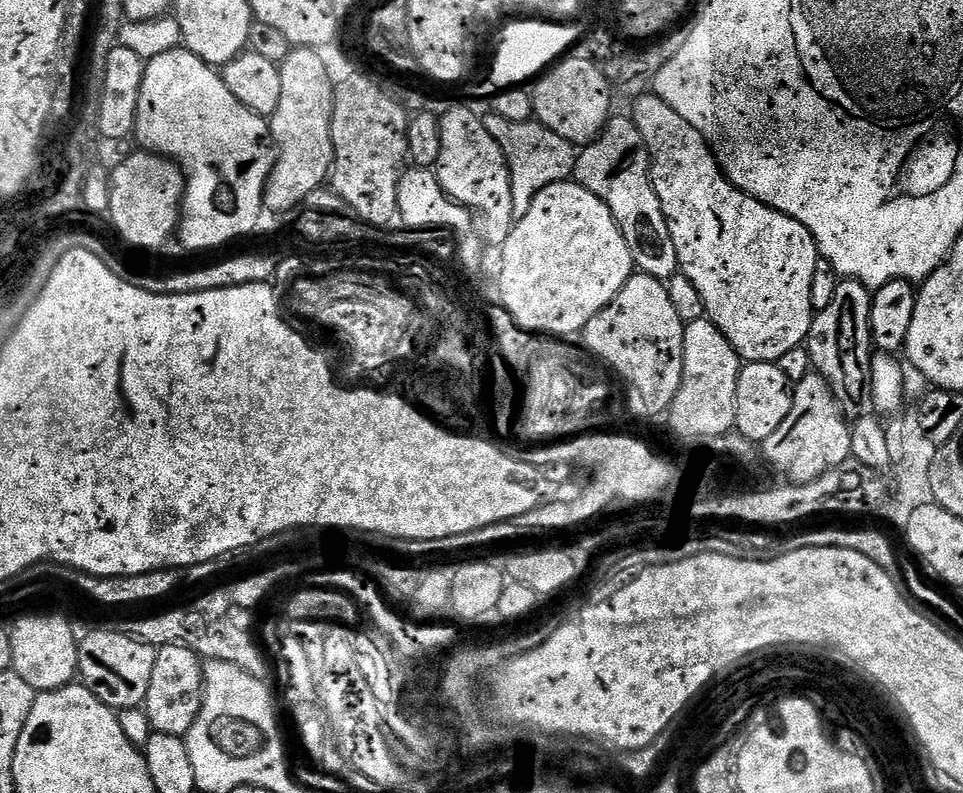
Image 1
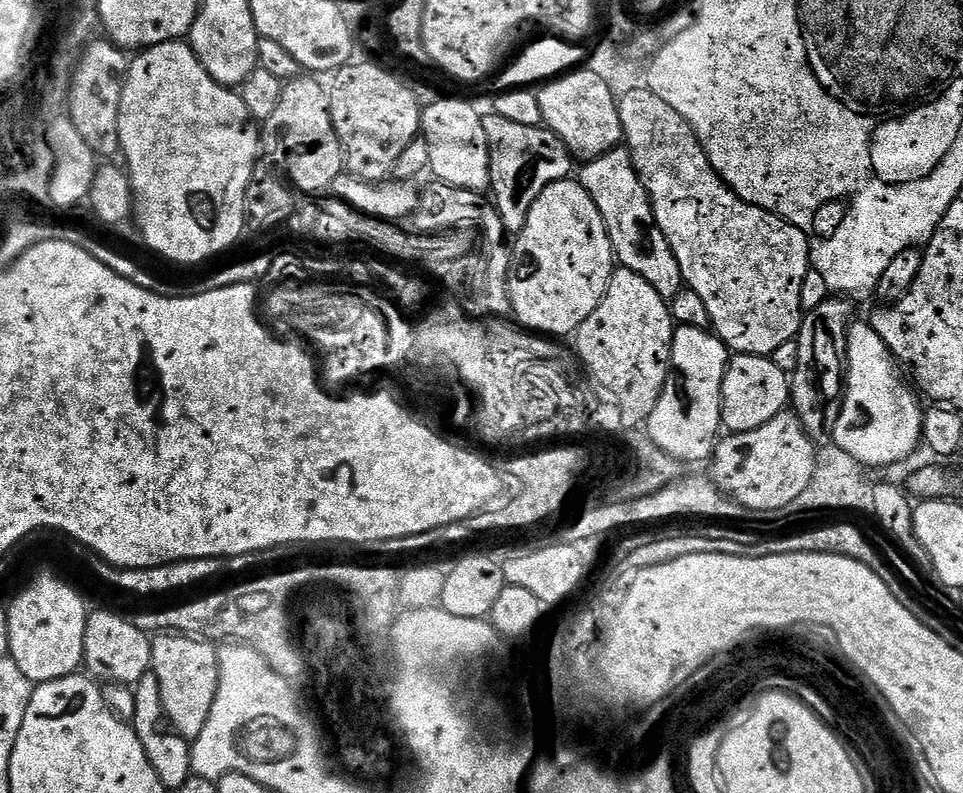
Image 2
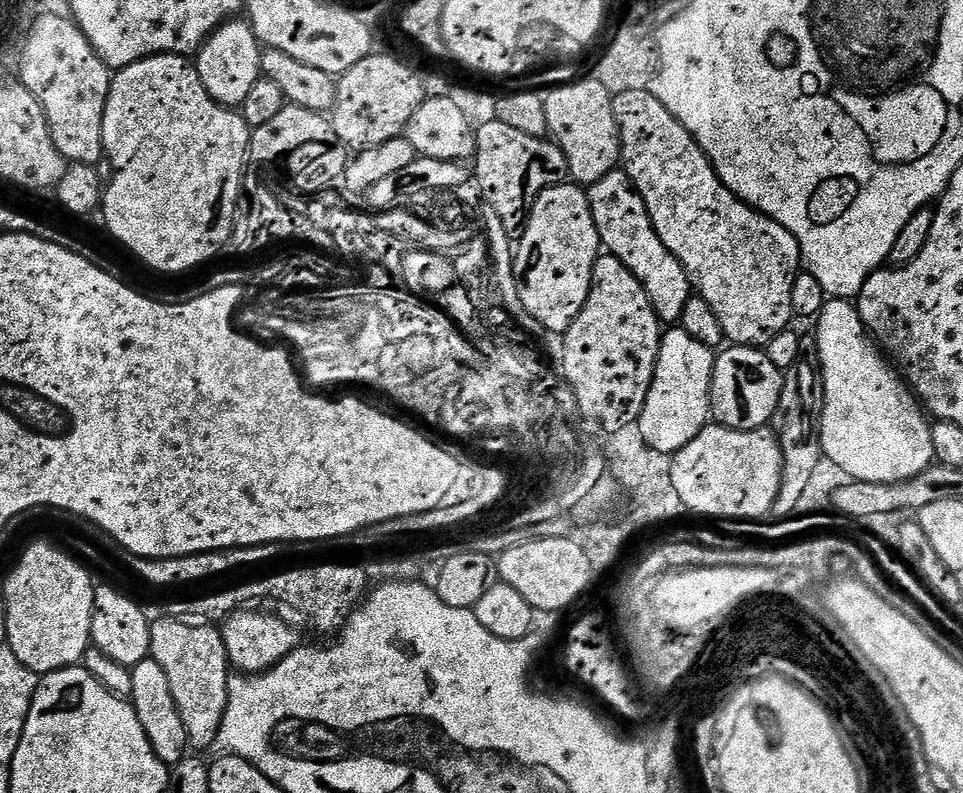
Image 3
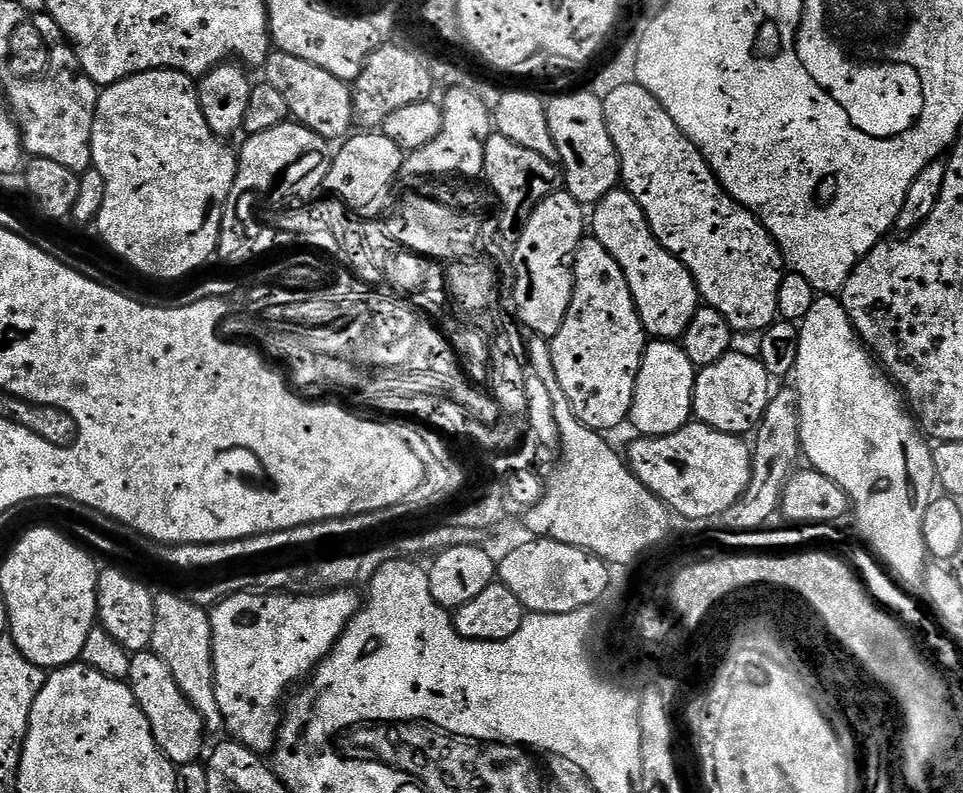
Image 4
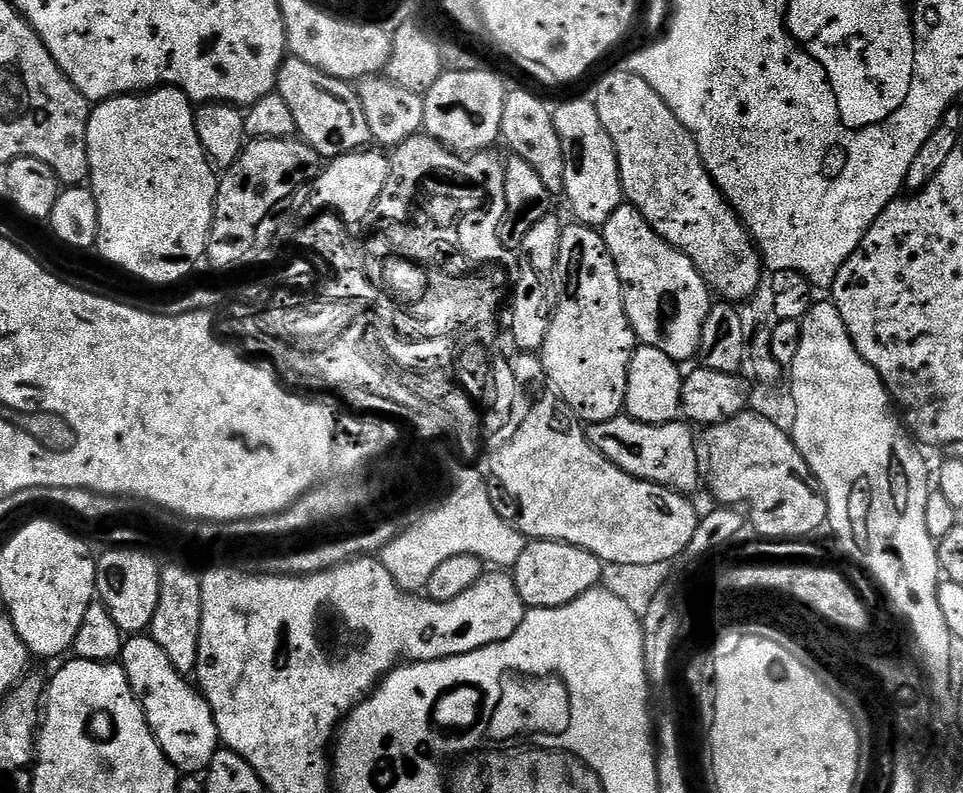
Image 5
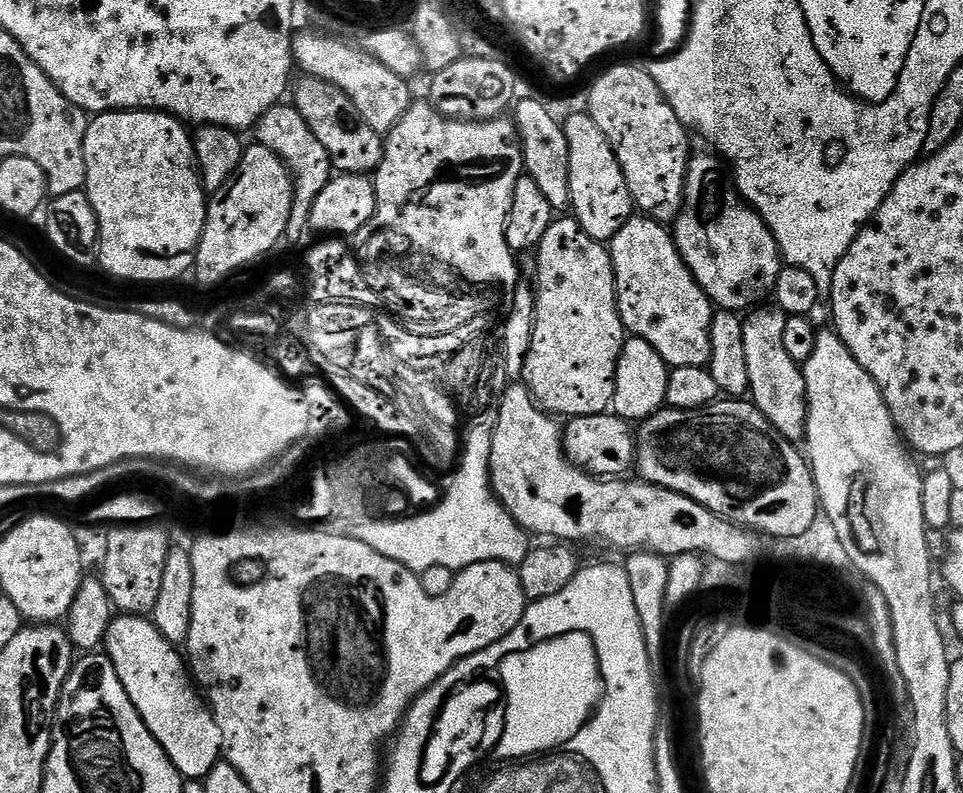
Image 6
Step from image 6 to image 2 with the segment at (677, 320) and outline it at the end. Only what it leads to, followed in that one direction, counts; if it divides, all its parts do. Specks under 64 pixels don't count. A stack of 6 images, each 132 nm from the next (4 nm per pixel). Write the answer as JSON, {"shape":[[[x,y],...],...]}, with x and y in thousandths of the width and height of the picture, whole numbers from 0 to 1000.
{"shape":[[[651,185],[636,187],[620,202],[610,203],[605,211],[600,217],[600,226],[609,245],[617,250],[617,260],[621,260],[625,280],[629,280],[629,290],[633,295],[643,337],[658,340],[658,346],[671,351],[671,356],[675,356],[675,361],[683,366],[688,378],[697,381],[700,371],[711,362],[710,347],[704,335],[704,325],[700,325],[687,290],[681,284],[677,256],[667,235]]]}

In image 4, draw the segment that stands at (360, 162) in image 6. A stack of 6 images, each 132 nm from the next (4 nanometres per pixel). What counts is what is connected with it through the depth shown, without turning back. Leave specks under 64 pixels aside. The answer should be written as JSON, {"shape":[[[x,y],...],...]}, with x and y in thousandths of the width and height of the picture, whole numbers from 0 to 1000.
{"shape":[[[290,63],[278,67],[278,77],[272,83],[273,91],[276,105],[292,116],[300,148],[306,155],[316,156],[342,179],[356,178],[367,165],[368,131],[362,102],[347,98],[343,88],[334,88],[334,83],[326,83],[326,78],[317,78],[314,73],[305,73],[305,68]]]}

